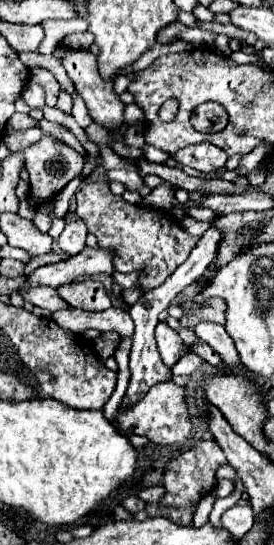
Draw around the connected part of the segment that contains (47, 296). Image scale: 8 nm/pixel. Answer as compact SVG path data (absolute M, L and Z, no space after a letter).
M34 286L34 290L18 290L18 292L24 298L24 302L46 308L50 312L56 312L56 310L68 306L66 302L62 302L62 298L56 294L56 290L50 290L50 286Z

